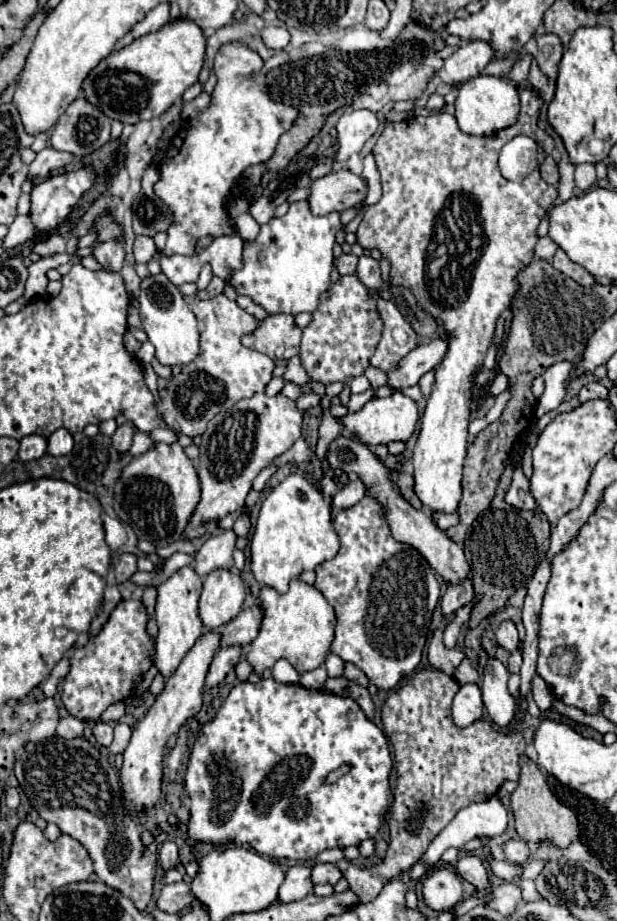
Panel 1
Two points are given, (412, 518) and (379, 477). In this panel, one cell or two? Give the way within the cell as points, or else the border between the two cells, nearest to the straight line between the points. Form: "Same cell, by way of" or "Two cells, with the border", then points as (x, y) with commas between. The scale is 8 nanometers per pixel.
Same cell, by way of (398, 514), (392, 503)

